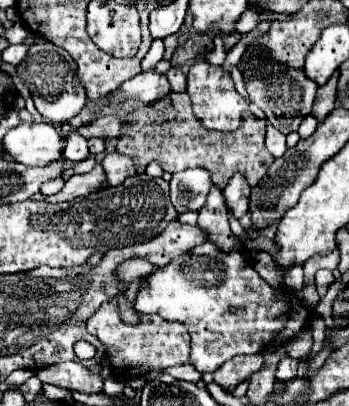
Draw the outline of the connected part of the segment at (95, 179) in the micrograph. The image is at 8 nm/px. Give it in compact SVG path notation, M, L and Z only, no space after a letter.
M95 164L95 168L91 172L81 174L81 176L75 174L69 180L65 180L65 186L61 188L61 192L57 192L53 196L45 196L45 202L57 204L57 202L75 200L79 196L87 196L87 194L99 190L103 180L105 180L105 172L103 172L103 168L99 164Z

